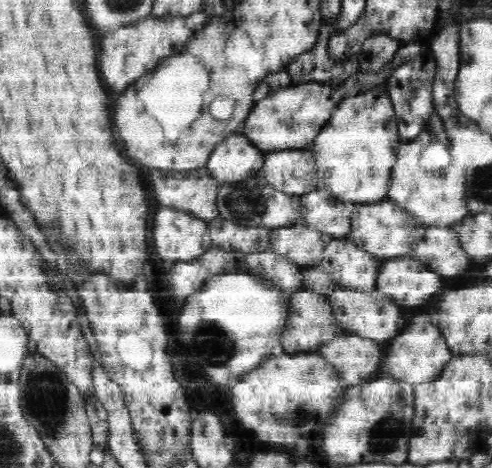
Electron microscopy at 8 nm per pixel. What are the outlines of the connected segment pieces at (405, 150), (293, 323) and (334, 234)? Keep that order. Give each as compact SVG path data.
M432 112L434 116L430 118L426 130L408 142L402 142L398 150L396 164L392 167L392 184L388 198L394 200L400 208L403 208L412 216L414 228L429 226L452 226L454 222L460 222L466 218L468 208L464 208L464 200L460 200L460 164L452 164L452 168L440 170L438 172L422 172L420 168L420 154L424 148L428 148L434 140L446 140L449 146L448 136L444 131L442 119Z
M303 288L291 293L288 298L290 316L286 322L286 330L280 335L284 353L318 352L324 344L338 336L340 330L327 296Z
M316 190L299 196L303 207L301 223L314 227L328 239L347 238L351 232L351 216L355 205L334 200L326 190Z

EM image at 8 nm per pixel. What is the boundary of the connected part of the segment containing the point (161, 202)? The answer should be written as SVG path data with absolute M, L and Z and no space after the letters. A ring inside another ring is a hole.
M154 170L150 178L152 178L152 190L154 190L154 198L156 198L158 206L183 210L207 222L214 220L219 215L217 196L221 184L209 173L206 176L206 170L204 172L202 170L192 170L192 172Z

